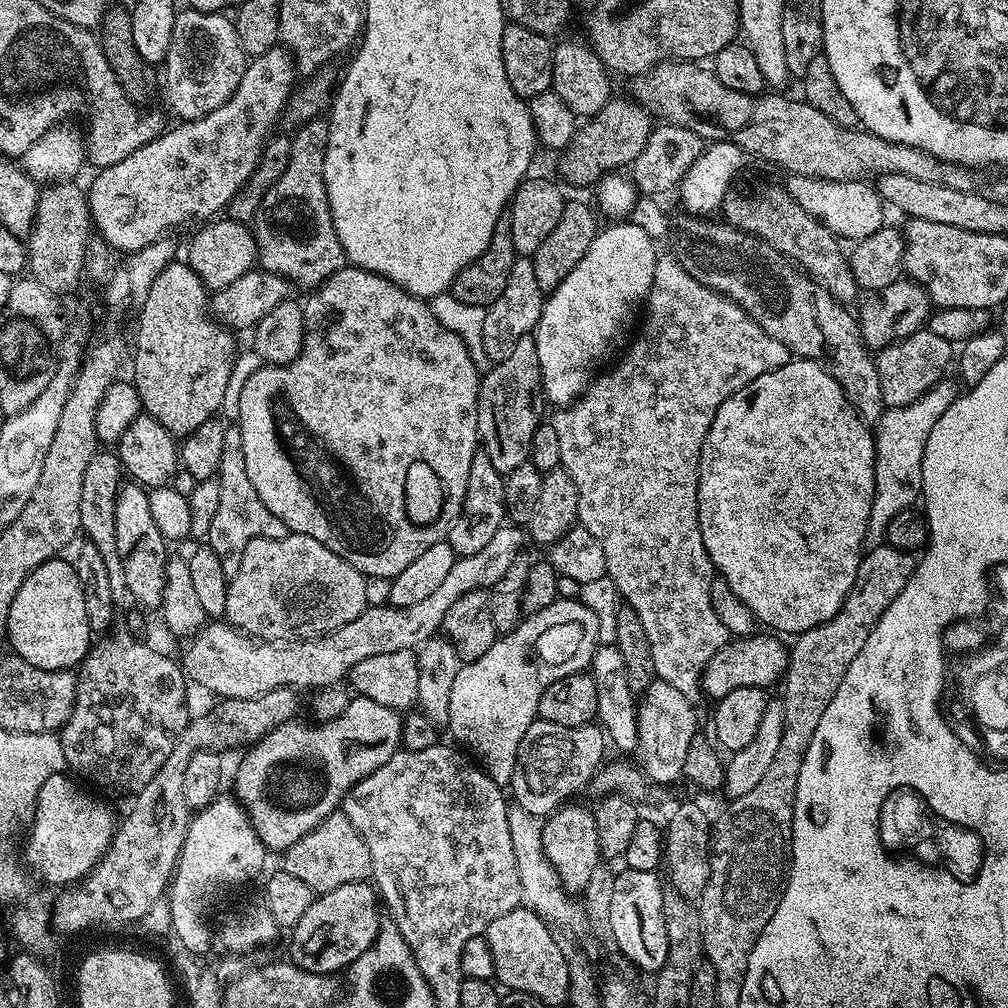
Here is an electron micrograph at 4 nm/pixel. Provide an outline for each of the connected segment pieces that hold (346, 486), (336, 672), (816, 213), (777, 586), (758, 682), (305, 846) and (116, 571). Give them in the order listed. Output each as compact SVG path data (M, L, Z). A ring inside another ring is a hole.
M346 266L333 274L325 284L321 284L309 296L312 297L308 301L304 300L302 304L305 324L304 346L298 356L286 365L258 367L260 369L240 388L240 401L236 404L236 416L240 419L238 427L242 438L242 454L246 458L246 475L254 485L254 490L258 490L258 498L266 502L266 510L270 510L274 518L282 518L289 533L309 536L322 542L326 550L334 550L338 558L350 562L350 566L357 568L365 578L391 578L402 574L402 570L406 570L406 566L410 566L410 562L414 562L414 558L418 558L422 550L430 550L434 542L445 539L452 528L452 523L462 510L466 482L470 478L470 466L474 462L474 454L478 451L480 439L478 394L482 373L474 366L466 350L466 342L462 342L458 334L442 326L442 322L434 318L427 299L411 296L409 292L402 290L384 276L355 266ZM278 392L286 392L292 398L292 402L270 402ZM282 452L286 452L286 458L294 464L296 468L294 472L298 472L306 488L298 482L296 474L292 472ZM308 492L312 494L314 506L318 512L310 512L312 500Z
M505 526L490 538L490 542L484 549L478 550L478 554L461 556L450 566L450 574L446 574L446 579L430 598L425 598L423 602L414 602L414 606L405 608L394 608L391 606L369 606L362 614L358 614L350 622L346 622L338 630L328 632L324 636L319 636L313 640L301 640L299 642L265 642L255 639L246 632L241 632L239 628L227 622L208 622L199 629L187 641L184 653L178 656L178 663L184 669L184 675L193 685L205 688L208 692L213 692L216 698L225 700L241 700L242 698L254 698L258 694L266 694L270 690L279 688L312 688L311 690L327 689L329 686L339 685L358 662L363 662L366 658L374 658L374 654L394 654L395 652L406 652L416 650L425 640L435 637L441 631L444 624L444 615L462 598L462 594L467 592L478 592L481 590L491 590L496 585L498 578L506 574L510 562L522 551L525 551L526 532L520 526Z
M792 173L785 179L784 189L791 199L838 238L848 239L849 242L864 240L884 226L885 205L878 191L867 181L824 180Z
M789 359L786 366L778 370L770 370L754 382L742 386L722 406L718 406L718 414L714 414L714 422L710 422L710 430L706 434L706 442L700 448L700 481L698 482L698 522L702 530L702 542L706 546L706 554L712 559L719 579L724 580L750 606L757 621L764 624L765 629L776 634L792 632L799 634L834 618L844 605L846 594L854 586L854 578L858 574L858 566L862 559L864 535L868 529L870 506L874 502L874 462L876 461L876 441L869 425L861 420L852 409L847 394L830 378L830 374L821 364L813 360Z
M772 634L760 636L741 636L729 639L728 643L722 646L704 668L701 674L700 687L703 695L709 696L712 702L720 700L730 690L739 688L763 688L771 689L771 684L779 685L782 677L788 670L788 658L790 655L789 645L783 644L783 639L777 638ZM776 639L776 640L775 640Z
M342 810L330 813L322 822L318 822L318 826L314 826L314 830L298 838L294 846L284 849L282 859L283 871L306 882L314 894L329 892L350 882L367 881L372 874L370 850L358 830L354 830L354 822L350 822Z
M97 450L86 462L86 474L82 477L82 506L80 507L80 532L94 546L98 546L102 554L102 562L106 562L106 574L110 578L110 590L114 590L117 602L128 596L126 586L126 570L122 554L118 554L118 538L114 532L114 510L116 509L116 495L122 487L122 469L120 458L115 451Z

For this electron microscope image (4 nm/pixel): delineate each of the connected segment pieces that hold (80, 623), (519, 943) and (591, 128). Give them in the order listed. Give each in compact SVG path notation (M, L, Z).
M64 558L47 560L22 582L18 594L14 594L14 602L10 602L6 640L12 643L15 655L42 670L63 672L75 669L83 661L94 633L86 618L82 582L78 582L72 563Z
M521 906L494 918L488 927L486 939L490 954L494 954L495 979L501 980L505 989L525 992L549 1006L556 1006L560 1003L563 1005L568 999L570 974L565 949L560 949L552 932L553 929L545 924L539 914Z
M608 100L606 106L598 110L598 114L587 117L577 127L572 141L559 153L559 179L565 185L573 184L576 188L584 188L587 184L595 185L603 176L627 169L638 158L638 154L642 154L642 146L646 146L653 127L654 120L648 109L635 100Z

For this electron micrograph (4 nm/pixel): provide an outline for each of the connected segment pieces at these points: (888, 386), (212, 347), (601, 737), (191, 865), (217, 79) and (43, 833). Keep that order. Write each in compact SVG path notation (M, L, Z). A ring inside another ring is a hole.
M921 330L889 344L887 348L879 349L874 359L885 405L889 408L901 408L922 398L926 390L945 379L947 372L944 371L947 370L948 363L951 365L954 360L954 344L932 332Z
M173 262L167 264L165 268L158 274L158 278L154 278L154 286L150 286L150 290L146 294L143 304L139 305L140 325L136 328L136 353L131 353L130 368L132 364L131 383L135 384L138 394L140 395L141 409L147 415L153 416L158 422L162 422L162 426L166 426L166 430L171 432L177 438L189 436L194 430L198 430L198 426L202 426L202 422L213 419L217 415L216 412L224 404L224 395L228 392L228 383L232 380L232 363L236 360L236 340L231 331L225 328L223 324L216 323L215 319L210 315L210 292L205 288L203 282L198 278L198 274L194 274L194 270L186 262Z
M539 718L525 732L521 744L517 748L517 762L514 766L510 792L516 795L515 803L525 808L529 814L537 818L547 818L565 802L571 801L575 792L587 789L591 785L598 769L601 767L606 745L606 733L595 723L582 726L558 726L554 722L546 722Z
M217 795L189 819L186 842L166 898L172 919L171 935L176 935L177 942L192 956L202 955L214 944L213 929L210 924L208 928L208 920L204 917L208 912L208 899L254 879L264 868L266 849L248 813L240 807L235 795L224 795Z
M191 6L177 11L174 18L174 34L170 34L170 50L162 65L162 88L168 91L168 104L180 115L181 121L197 120L222 106L238 90L242 76L250 63L242 42L236 33L236 25L227 15L218 12L199 12Z
M51 775L39 788L31 813L33 824L24 844L27 869L59 886L77 883L87 876L108 851L116 829L116 817L111 810L67 776Z

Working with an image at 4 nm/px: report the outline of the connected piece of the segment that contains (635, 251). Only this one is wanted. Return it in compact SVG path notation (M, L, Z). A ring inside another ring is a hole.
M631 222L609 224L612 224L609 228L601 227L597 231L594 242L590 242L590 250L582 254L582 262L578 262L578 266L574 266L574 270L570 270L570 274L562 278L554 291L547 293L540 321L534 329L542 396L547 403L549 400L555 406L567 406L580 399L585 388L594 379L597 371L595 368L612 355L615 357L629 343L633 335L632 327L636 324L636 315L639 312L641 315L652 289L658 251L656 252L657 245L650 234L646 234L642 226L634 226Z

